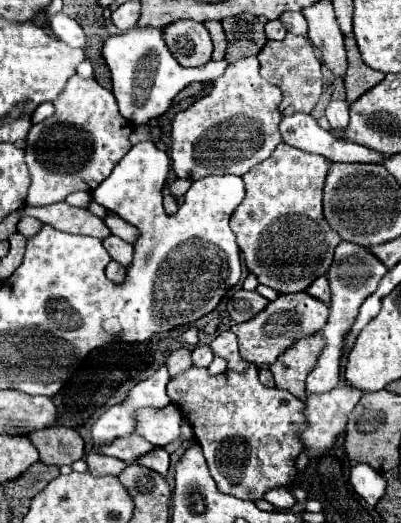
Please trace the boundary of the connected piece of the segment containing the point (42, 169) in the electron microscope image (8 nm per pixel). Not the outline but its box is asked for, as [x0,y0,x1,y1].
[26,75,134,207]

